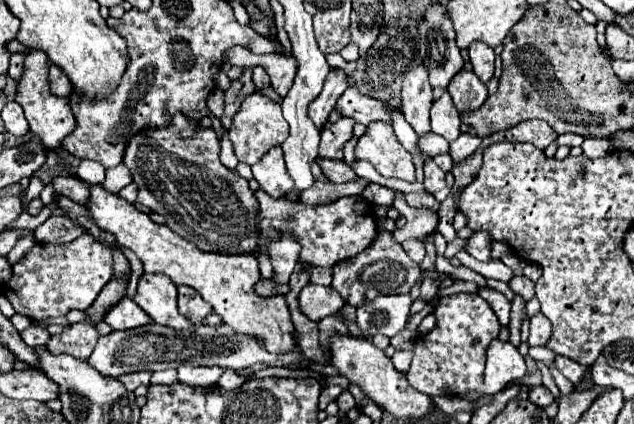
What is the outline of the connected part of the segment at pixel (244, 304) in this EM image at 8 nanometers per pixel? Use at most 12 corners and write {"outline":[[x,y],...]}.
{"outline":[[91,184],[95,224],[145,272],[195,288],[235,332],[293,348],[285,298],[261,298],[253,254],[203,252]]}

